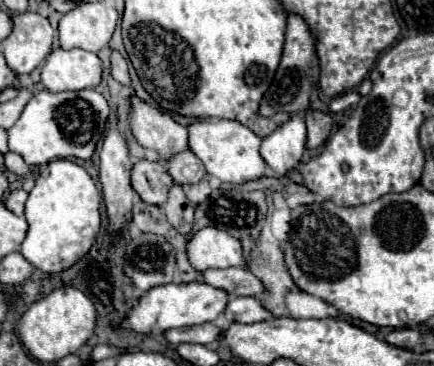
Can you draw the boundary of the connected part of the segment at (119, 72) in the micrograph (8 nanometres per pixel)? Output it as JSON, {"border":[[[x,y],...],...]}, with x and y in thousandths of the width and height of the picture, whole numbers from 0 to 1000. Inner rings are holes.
{"border":[[[256,139],[256,205],[260,205],[260,216],[270,216],[283,232],[302,227],[288,161],[283,161],[283,150],[274,139]]]}

